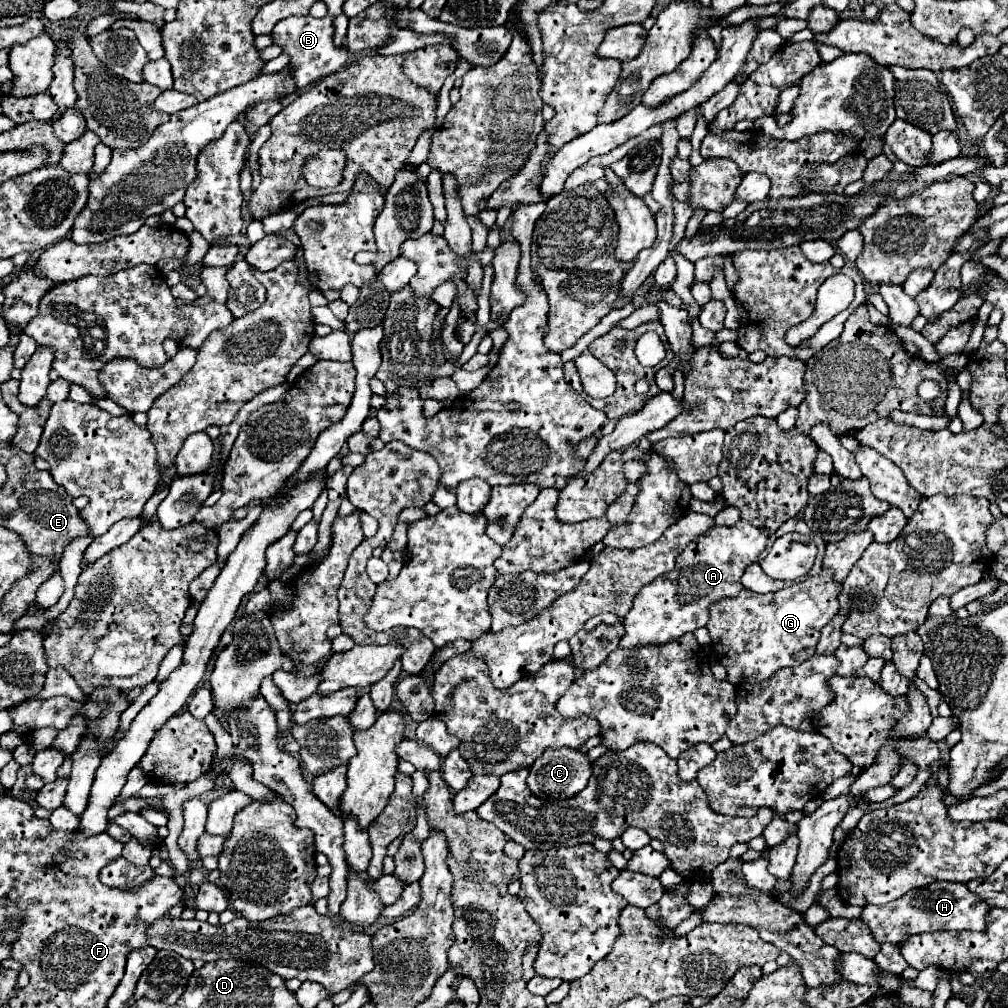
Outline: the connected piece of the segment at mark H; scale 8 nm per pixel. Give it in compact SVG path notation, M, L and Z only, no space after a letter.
M934 881L932 885L912 889L904 897L890 901L886 905L866 905L862 919L872 929L876 941L890 941L902 945L910 935L918 933L932 933L942 929L980 931L986 927L988 911L990 907L986 905L986 901L980 901L980 897L976 897L976 893L968 889L968 885L952 881Z

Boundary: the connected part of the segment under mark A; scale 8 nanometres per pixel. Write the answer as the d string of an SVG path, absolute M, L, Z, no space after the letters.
M740 521L734 527L712 527L696 541L688 543L676 559L676 567L652 583L644 585L636 595L632 609L624 619L624 637L620 649L636 649L642 645L666 645L676 641L688 631L704 627L708 623L708 605L714 601L736 597L744 587L740 577L748 565L758 561L768 537L748 521Z

